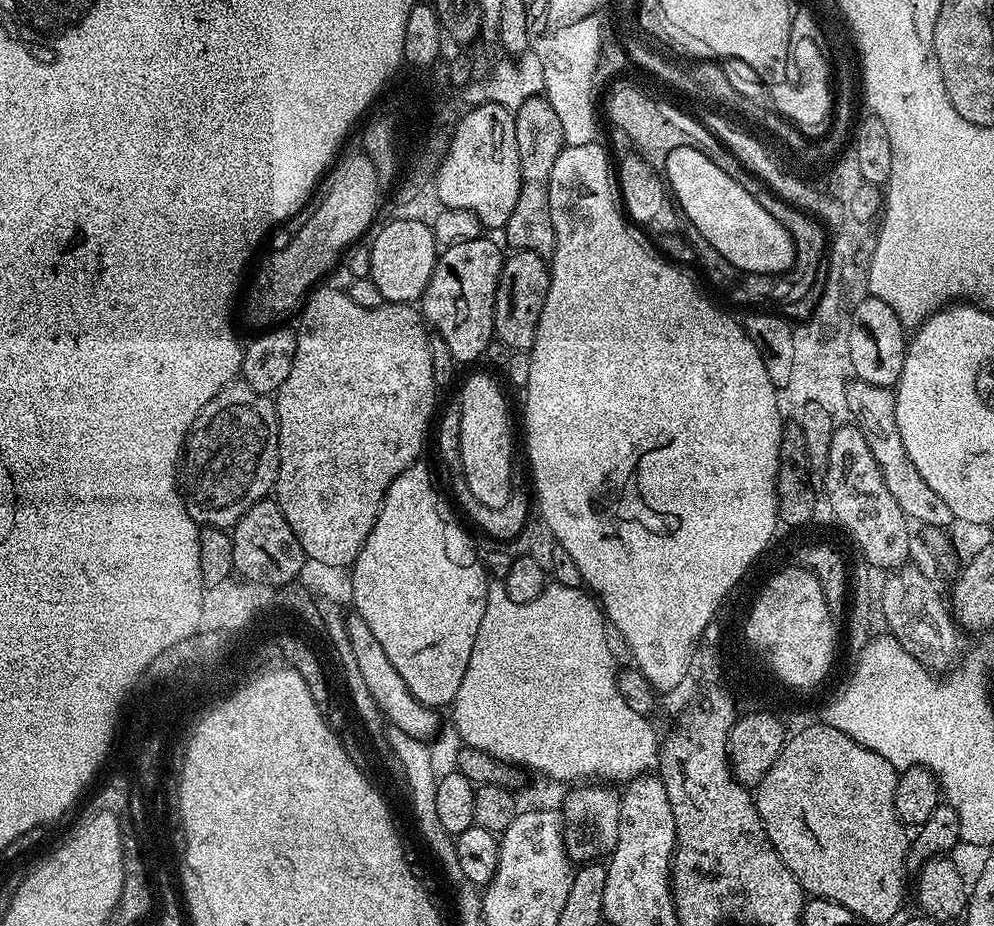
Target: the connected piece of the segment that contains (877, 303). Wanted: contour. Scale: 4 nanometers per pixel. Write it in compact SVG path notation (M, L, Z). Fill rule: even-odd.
M867 294L857 302L850 322L849 346L851 375L855 379L895 389L904 365L906 329L898 314L894 314L894 310L890 310L882 298Z

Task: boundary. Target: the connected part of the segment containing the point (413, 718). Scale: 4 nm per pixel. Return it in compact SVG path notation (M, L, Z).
M352 614L344 621L346 634L350 638L350 644L354 650L354 658L358 661L358 671L362 673L362 678L366 682L366 690L374 698L374 702L380 707L381 713L387 718L391 727L405 731L416 739L428 742L431 736L440 728L440 720L437 709L427 708L422 702L418 702L410 694L406 682L398 674L398 670L386 658L386 650L382 650L378 638L374 638L374 633L370 626L361 616Z

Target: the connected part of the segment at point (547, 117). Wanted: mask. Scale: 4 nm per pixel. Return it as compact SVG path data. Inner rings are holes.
M544 94L527 98L514 115L514 138L518 138L518 162L522 170L522 182L518 190L518 202L514 205L514 214L510 214L505 222L502 235L508 239L509 249L533 252L548 258L556 248L554 222L550 222L550 170L554 170L558 154L566 147L562 126L558 122L558 114L554 114L554 106L550 106L547 95Z

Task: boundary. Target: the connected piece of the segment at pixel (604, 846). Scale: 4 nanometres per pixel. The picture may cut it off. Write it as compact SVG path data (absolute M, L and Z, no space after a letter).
M588 782L576 786L564 800L562 807L564 846L573 865L603 861L612 855L618 842L620 798L615 787L600 782Z

